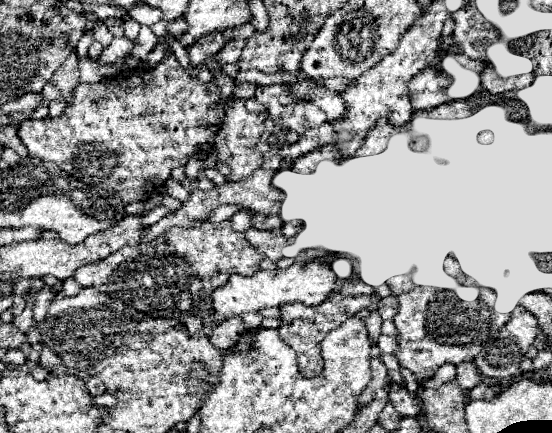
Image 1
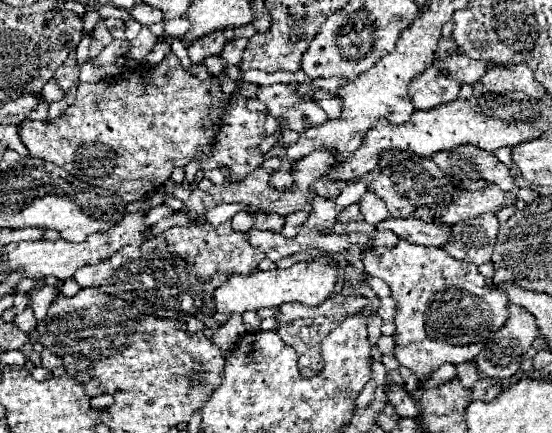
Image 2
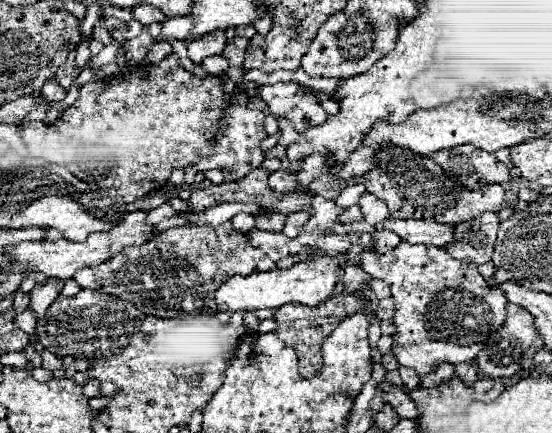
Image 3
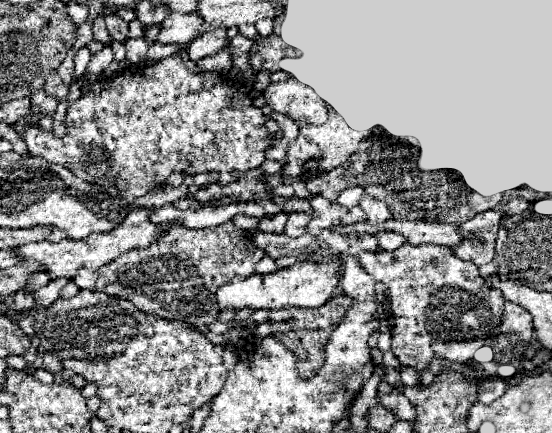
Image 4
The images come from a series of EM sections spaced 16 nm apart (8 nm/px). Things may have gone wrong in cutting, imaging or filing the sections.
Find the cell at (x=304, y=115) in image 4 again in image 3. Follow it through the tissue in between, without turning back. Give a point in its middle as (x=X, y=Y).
(x=283, y=100)

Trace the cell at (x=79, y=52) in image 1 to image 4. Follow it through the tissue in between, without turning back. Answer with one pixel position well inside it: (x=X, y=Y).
(x=83, y=58)

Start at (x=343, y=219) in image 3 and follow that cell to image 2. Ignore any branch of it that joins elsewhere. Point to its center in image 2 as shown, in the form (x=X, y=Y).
(x=350, y=214)

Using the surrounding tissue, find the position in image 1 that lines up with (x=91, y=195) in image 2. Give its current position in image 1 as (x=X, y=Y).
(x=91, y=195)

